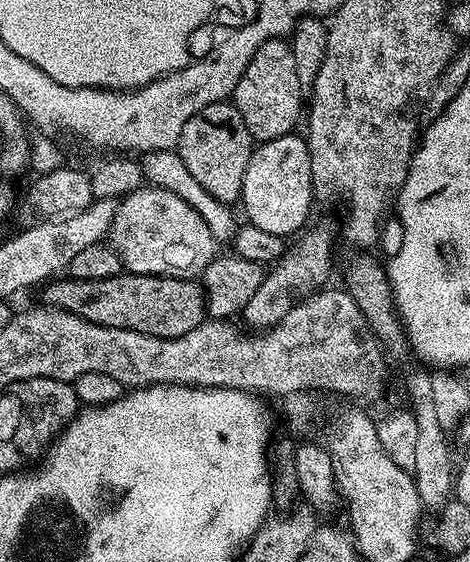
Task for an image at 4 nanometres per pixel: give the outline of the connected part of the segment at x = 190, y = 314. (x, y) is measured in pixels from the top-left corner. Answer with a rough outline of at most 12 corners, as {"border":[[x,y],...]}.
{"border":[[130,273],[59,277],[42,302],[176,339],[207,315],[203,284]]}

